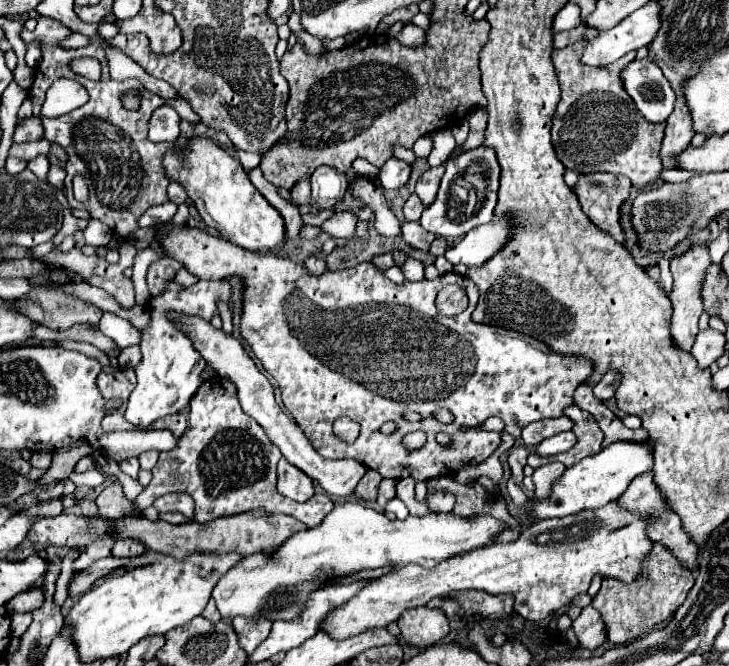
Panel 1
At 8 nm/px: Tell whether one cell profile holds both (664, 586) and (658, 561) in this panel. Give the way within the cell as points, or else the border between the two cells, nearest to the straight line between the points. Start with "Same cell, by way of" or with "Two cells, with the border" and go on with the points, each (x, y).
Same cell, by way of (656, 574)

